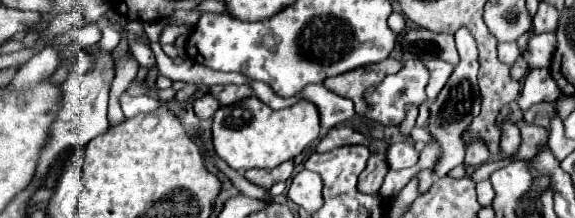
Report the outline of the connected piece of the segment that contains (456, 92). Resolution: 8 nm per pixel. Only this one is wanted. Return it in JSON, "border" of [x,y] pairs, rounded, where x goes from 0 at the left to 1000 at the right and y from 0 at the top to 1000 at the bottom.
{"border":[[[798,133],[791,151],[791,197],[795,197],[795,234],[798,234],[798,289],[788,317],[781,372],[774,381],[774,399],[763,417],[760,454],[746,482],[750,528],[746,528],[746,610],[760,638],[767,693],[770,693],[770,729],[763,739],[757,803],[770,812],[777,803],[788,766],[805,748],[809,720],[809,665],[802,619],[809,610],[809,592],[819,573],[823,537],[833,528],[837,500],[837,436],[833,436],[833,399],[830,399],[830,317],[833,317],[833,280],[830,280],[830,206],[816,151],[816,133]]]}

